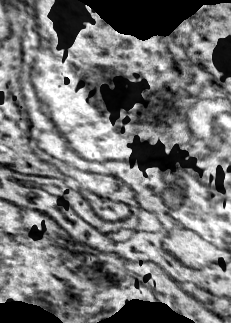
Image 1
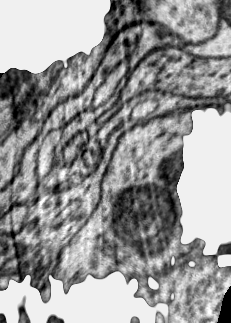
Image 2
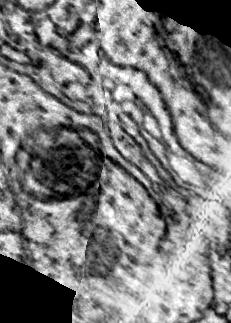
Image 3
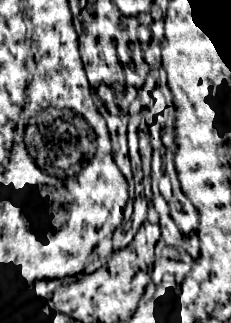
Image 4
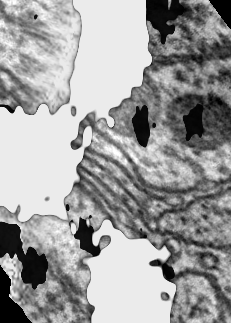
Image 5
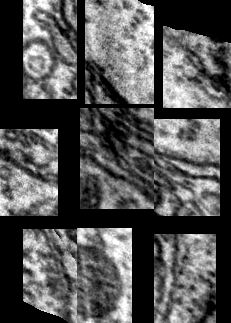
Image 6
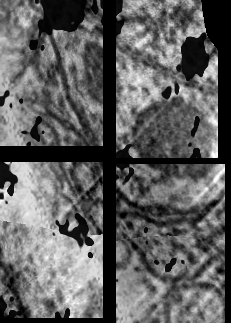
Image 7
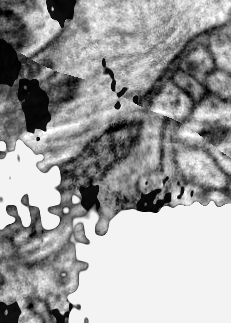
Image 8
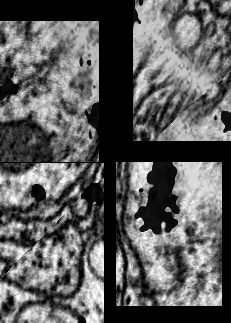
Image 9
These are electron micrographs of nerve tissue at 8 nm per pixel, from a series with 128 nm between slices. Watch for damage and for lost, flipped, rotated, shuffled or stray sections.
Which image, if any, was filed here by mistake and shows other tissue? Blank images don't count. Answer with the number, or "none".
8

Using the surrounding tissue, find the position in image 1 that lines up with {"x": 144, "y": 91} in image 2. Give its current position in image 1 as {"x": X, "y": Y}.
{"x": 33, "y": 154}

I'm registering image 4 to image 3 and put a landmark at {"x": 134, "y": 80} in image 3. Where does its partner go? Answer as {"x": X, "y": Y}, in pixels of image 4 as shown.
{"x": 177, "y": 104}

